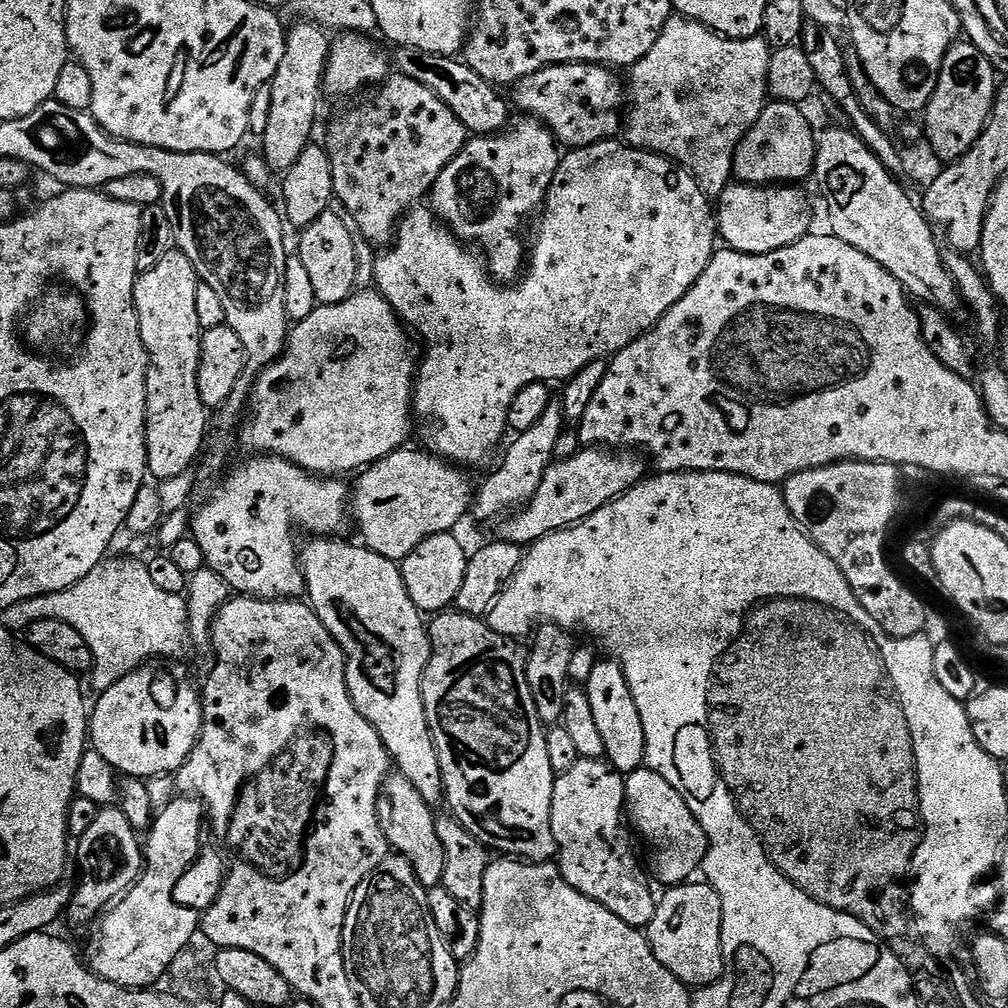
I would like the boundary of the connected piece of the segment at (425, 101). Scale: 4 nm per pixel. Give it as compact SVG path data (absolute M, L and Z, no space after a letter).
M401 74L389 75L375 89L372 100L364 100L345 112L340 112L328 124L326 147L330 158L332 195L342 202L353 218L353 226L360 231L359 237L373 246L384 246L393 239L400 217L409 208L419 205L420 200L431 193L438 174L464 148L470 133L458 122L458 118L422 82L406 78Z

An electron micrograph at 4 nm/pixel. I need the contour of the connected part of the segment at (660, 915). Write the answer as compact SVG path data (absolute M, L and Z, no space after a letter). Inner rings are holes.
M689 882L669 887L665 896L659 897L656 913L651 924L646 929L650 946L654 950L654 958L674 974L689 989L699 990L707 988L709 984L716 984L724 973L724 951L722 950L722 902L707 882Z

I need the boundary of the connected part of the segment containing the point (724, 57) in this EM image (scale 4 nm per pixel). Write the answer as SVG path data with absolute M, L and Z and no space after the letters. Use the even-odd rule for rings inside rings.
M676 14L666 22L666 26L658 34L658 42L654 42L654 50L650 50L646 57L632 65L629 74L628 90L630 93L630 112L624 120L625 141L629 147L642 149L645 152L659 152L661 156L667 156L673 164L684 168L698 182L698 186L710 198L718 198L722 190L733 179L732 167L734 166L734 154L740 144L740 140L748 130L758 122L762 110L769 103L770 93L768 91L768 71L772 61L773 49L770 47L763 35L751 36L745 40L731 40L712 32L704 24L698 24L695 20L686 20L683 16Z

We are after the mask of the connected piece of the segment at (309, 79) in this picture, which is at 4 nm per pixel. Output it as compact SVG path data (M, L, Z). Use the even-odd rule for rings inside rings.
M296 22L292 26L293 28L287 29L284 37L282 62L278 62L278 70L270 85L270 118L266 121L266 130L262 137L262 143L264 143L263 158L273 173L276 174L283 174L288 171L290 166L294 166L294 162L298 162L298 154L302 154L302 150L306 150L313 139L312 127L316 124L316 107L320 104L320 96L322 97L324 62L328 55L330 43L329 33L318 24Z

